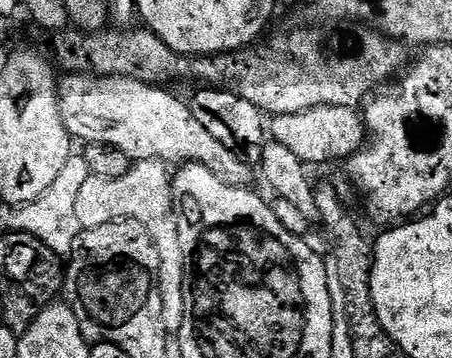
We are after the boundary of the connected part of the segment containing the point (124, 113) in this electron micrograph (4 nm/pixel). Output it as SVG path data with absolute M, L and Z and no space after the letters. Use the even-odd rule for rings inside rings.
M72 73L61 78L58 86L58 96L62 106L62 118L64 119L64 127L69 131L71 138L82 140L82 143L92 144L108 144L120 151L126 152L130 156L131 162L135 161L152 161L159 160L167 163L191 163L200 167L208 167L208 171L212 171L212 175L216 175L216 179L220 179L229 185L240 185L243 187L251 184L250 180L256 177L255 170L248 164L244 163L244 159L240 159L240 155L236 155L232 151L228 151L228 147L224 147L224 143L220 143L208 130L204 128L204 123L199 123L190 113L190 106L185 100L182 101L178 97L170 94L171 90L166 87L149 85L148 83L140 83L136 79L128 79L127 77L88 77L84 73Z

